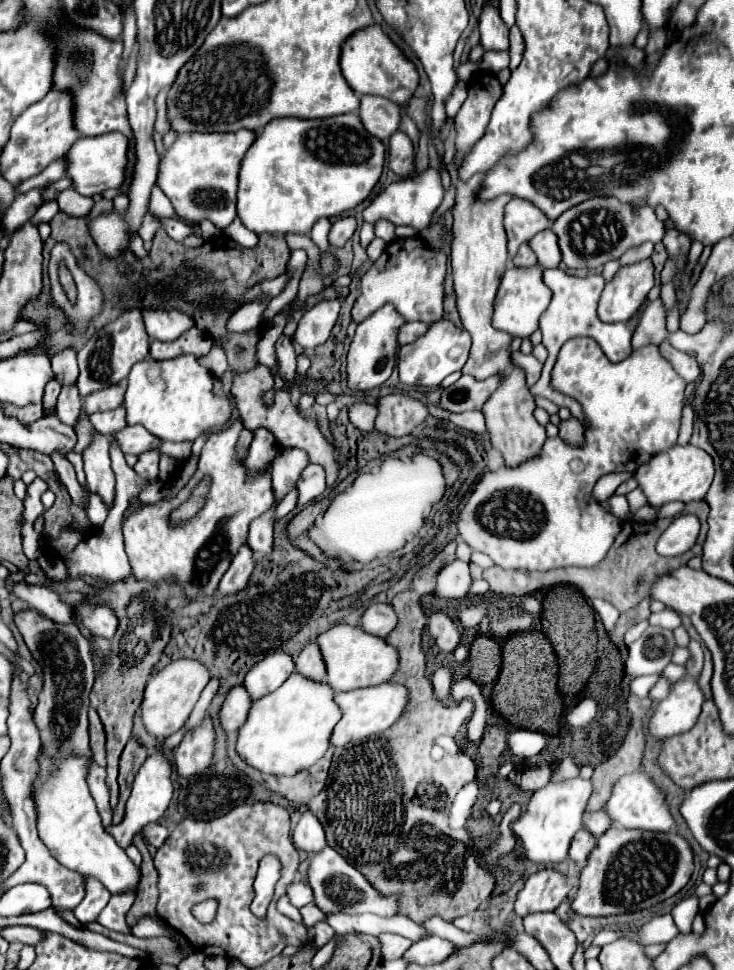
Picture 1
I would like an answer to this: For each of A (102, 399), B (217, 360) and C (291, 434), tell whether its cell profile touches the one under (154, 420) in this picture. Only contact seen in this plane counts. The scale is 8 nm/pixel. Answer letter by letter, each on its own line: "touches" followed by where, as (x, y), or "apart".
A: touches (125, 392)
B: touches (205, 367)
C: touches (231, 402)

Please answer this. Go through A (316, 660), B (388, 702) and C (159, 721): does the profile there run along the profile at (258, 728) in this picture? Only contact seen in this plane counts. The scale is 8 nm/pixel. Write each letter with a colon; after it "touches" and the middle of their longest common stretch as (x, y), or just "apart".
A: touches (308, 677)
B: touches (339, 720)
C: apart

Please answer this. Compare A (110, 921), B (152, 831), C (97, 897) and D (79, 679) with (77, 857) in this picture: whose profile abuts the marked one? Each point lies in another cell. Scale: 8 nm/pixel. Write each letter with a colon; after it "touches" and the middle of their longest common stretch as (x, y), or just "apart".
A: touches (122, 891)
B: apart
C: touches (99, 881)
D: touches (64, 755)

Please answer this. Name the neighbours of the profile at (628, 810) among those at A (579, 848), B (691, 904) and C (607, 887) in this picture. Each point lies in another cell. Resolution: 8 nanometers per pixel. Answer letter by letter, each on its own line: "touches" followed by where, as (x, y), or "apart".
A: apart
B: apart
C: touches (641, 829)

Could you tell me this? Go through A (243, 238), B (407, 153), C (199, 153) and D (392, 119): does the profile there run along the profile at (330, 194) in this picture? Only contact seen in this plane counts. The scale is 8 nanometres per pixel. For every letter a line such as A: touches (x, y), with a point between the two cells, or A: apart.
A: touches (246, 227)
B: touches (386, 151)
C: touches (237, 175)
D: touches (367, 130)

